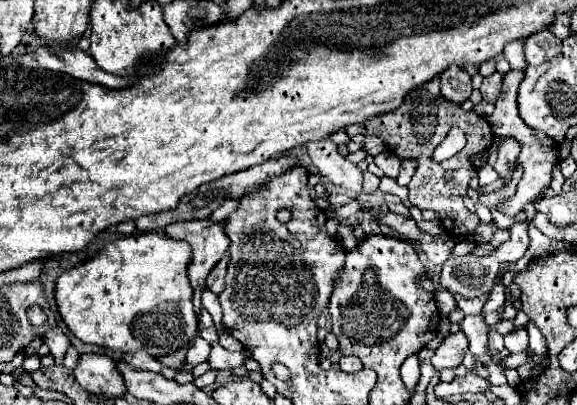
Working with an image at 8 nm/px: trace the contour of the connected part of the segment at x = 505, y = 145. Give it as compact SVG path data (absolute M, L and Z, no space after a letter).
M496 136L496 140L498 140L498 162L494 164L494 170L500 174L500 178L504 178L508 176L510 164L520 154L520 142L510 136Z

